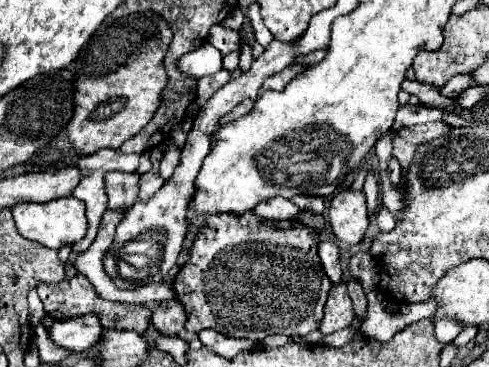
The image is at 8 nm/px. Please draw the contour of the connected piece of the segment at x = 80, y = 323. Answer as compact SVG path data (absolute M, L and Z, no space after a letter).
M83 315L67 321L55 321L47 333L49 339L63 349L69 351L85 351L99 341L103 327L97 315Z

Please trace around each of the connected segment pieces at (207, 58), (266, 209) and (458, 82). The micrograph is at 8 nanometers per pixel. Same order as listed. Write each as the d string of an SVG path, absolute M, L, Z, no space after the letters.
M203 43L199 49L177 59L177 67L189 79L199 81L201 77L217 73L223 67L221 61L223 61L223 55L211 43Z
M275 197L275 199L267 199L263 203L259 203L255 207L255 213L263 219L275 219L275 221L283 221L283 219L293 219L299 213L299 207L295 207L289 199L283 197Z
M455 75L449 83L445 83L445 85L439 89L439 93L441 93L443 97L457 97L463 89L469 87L469 81L471 81L471 75Z

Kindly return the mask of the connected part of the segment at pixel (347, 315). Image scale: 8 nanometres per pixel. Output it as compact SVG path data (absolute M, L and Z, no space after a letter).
M345 283L333 285L329 291L329 297L327 297L327 303L325 303L325 317L319 323L319 331L323 335L335 333L339 329L349 327L353 323L353 319L355 319L355 313L353 313Z

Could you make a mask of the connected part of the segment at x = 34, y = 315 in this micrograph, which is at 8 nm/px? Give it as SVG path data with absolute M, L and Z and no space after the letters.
M35 288L30 290L28 294L28 304L29 304L29 322L31 327L35 327L39 323L41 323L42 318L46 314L43 307L43 303L40 300Z

